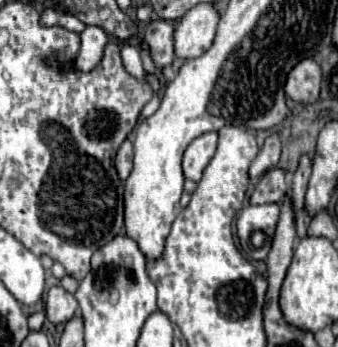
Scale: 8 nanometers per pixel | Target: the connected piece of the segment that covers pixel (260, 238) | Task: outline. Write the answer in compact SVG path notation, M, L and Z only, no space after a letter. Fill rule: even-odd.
M262 204L246 206L238 214L236 232L242 244L242 250L254 260L266 260L274 230L280 218L280 204Z

